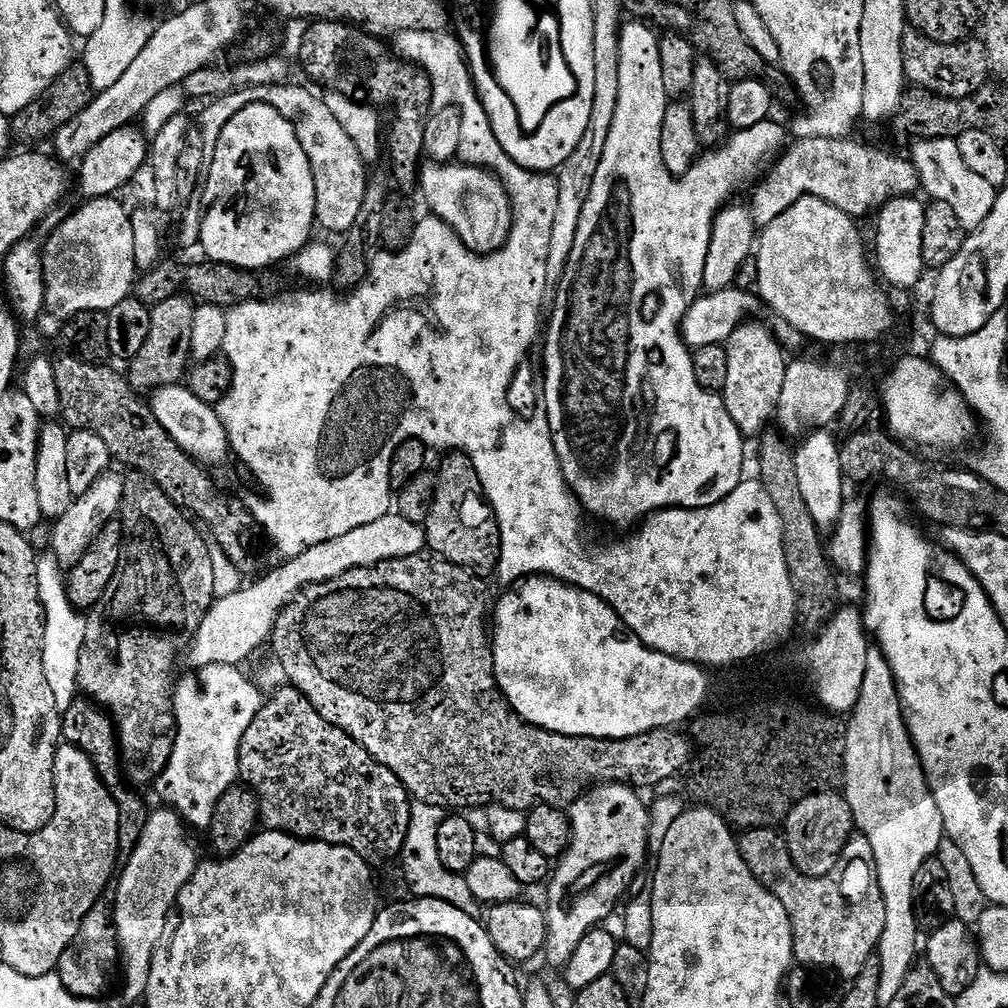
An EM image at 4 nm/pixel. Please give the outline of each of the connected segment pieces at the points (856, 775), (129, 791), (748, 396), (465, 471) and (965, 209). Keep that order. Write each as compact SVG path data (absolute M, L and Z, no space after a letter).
M872 646L868 649L866 678L862 678L862 694L858 694L858 702L851 710L850 719L852 721L847 721L846 724L848 741L844 755L842 795L848 800L852 819L859 835L865 836L870 842L870 850L874 850L878 882L882 886L882 898L886 902L886 926L878 942L878 963L880 965L878 1002L881 1006L887 1006L897 997L898 990L902 989L902 984L906 980L906 974L918 960L916 957L918 925L916 912L912 909L914 906L914 874L922 870L922 862L937 855L939 844L946 837L946 833L944 819L938 810L936 794L930 790L924 767L908 733L908 724L904 720L904 708L900 705L898 686L890 670L890 662L884 657L879 647Z
M77 698L72 701L72 704L61 715L61 737L65 743L72 744L75 748L80 748L89 756L93 771L98 773L100 780L110 790L119 814L119 859L124 862L127 861L137 845L150 812L143 800L134 792L136 790L129 785L126 785L126 787L122 784L122 782L124 783L124 775L115 723L95 703L86 698Z
M739 324L726 342L726 386L723 390L724 405L741 436L759 437L777 415L779 395L785 381L789 357L771 327L764 324Z
M452 450L445 456L448 457L441 462L440 472L435 473L436 489L428 517L422 521L427 547L439 559L463 568L495 569L500 556L500 527L478 478L478 470L474 470L474 462L470 462L465 452Z
M926 136L923 139L915 144L910 153L920 174L921 187L925 192L927 190L932 200L946 202L948 206L953 207L954 214L966 232L976 230L992 212L998 190L986 178L978 176L974 170L966 166L957 146L957 139L950 136Z

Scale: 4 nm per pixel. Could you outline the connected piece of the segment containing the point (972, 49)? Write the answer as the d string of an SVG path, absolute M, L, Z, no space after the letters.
M915 30L904 34L904 70L909 85L917 84L928 94L949 100L967 101L989 83L988 45L983 39L969 38L956 44L943 44Z

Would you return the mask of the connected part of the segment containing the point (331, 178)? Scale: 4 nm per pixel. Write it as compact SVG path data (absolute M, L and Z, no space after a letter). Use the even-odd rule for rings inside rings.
M285 82L244 88L213 99L204 112L204 121L199 121L198 124L205 138L206 148L211 150L216 147L220 132L224 129L224 123L236 112L248 104L257 103L269 104L292 123L298 134L298 142L302 142L302 150L306 150L306 158L310 158L310 170L314 174L314 194L316 195L316 224L324 227L328 232L347 234L358 218L358 210L362 210L370 173L364 160L359 156L356 145L338 124L334 115L330 114L319 95L315 96L304 88L295 88L292 82Z

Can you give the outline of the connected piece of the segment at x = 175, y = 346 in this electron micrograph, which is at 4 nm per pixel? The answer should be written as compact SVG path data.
M177 294L151 305L150 309L150 332L142 350L138 351L126 369L129 384L141 394L151 393L154 386L181 383L189 371L192 355L191 326L195 314L193 301L187 295Z

